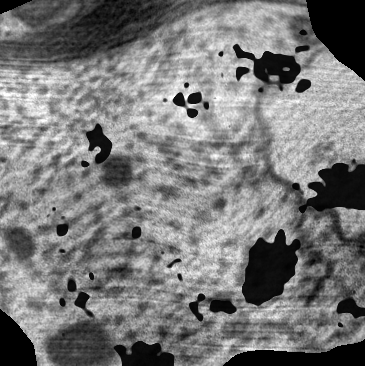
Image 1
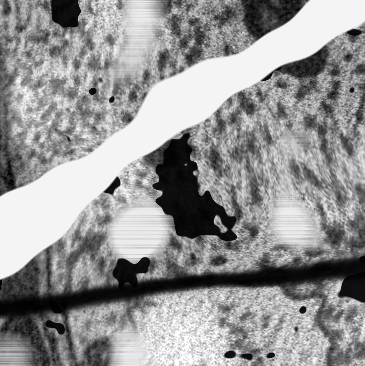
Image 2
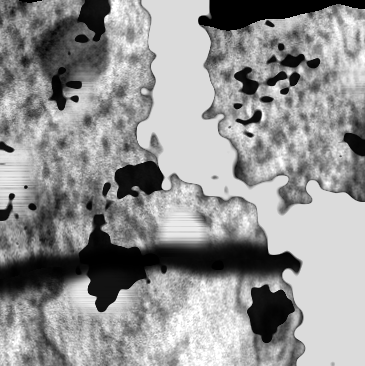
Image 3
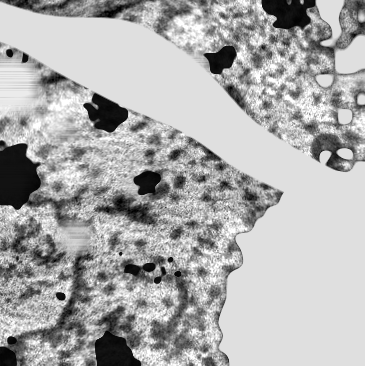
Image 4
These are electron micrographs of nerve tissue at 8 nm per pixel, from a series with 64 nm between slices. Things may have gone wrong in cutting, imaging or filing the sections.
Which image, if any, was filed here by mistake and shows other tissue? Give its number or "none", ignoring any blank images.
none

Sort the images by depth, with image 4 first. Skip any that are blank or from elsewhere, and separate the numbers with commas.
4, 3, 2, 1

